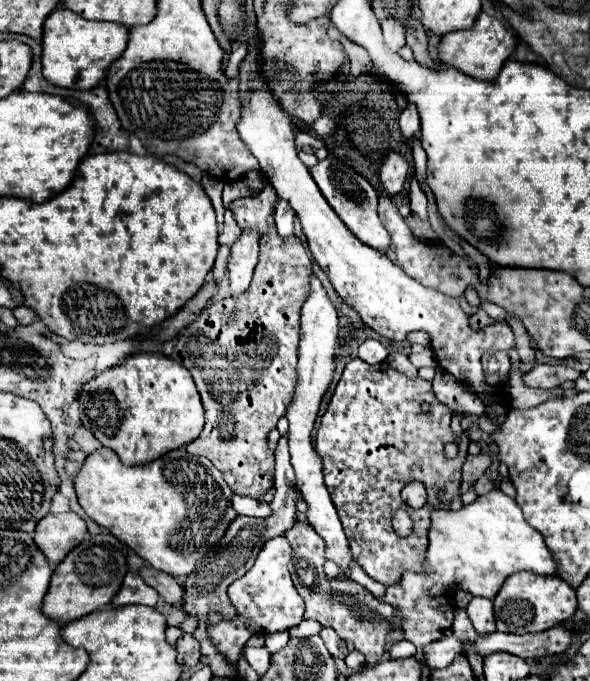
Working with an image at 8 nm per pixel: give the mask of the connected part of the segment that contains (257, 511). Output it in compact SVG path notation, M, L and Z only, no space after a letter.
M236 496L232 498L232 506L236 508L238 514L244 514L244 516L258 516L258 518L266 518L272 514L272 508L268 502L262 502L262 500L254 500L254 498L248 498L248 496Z

